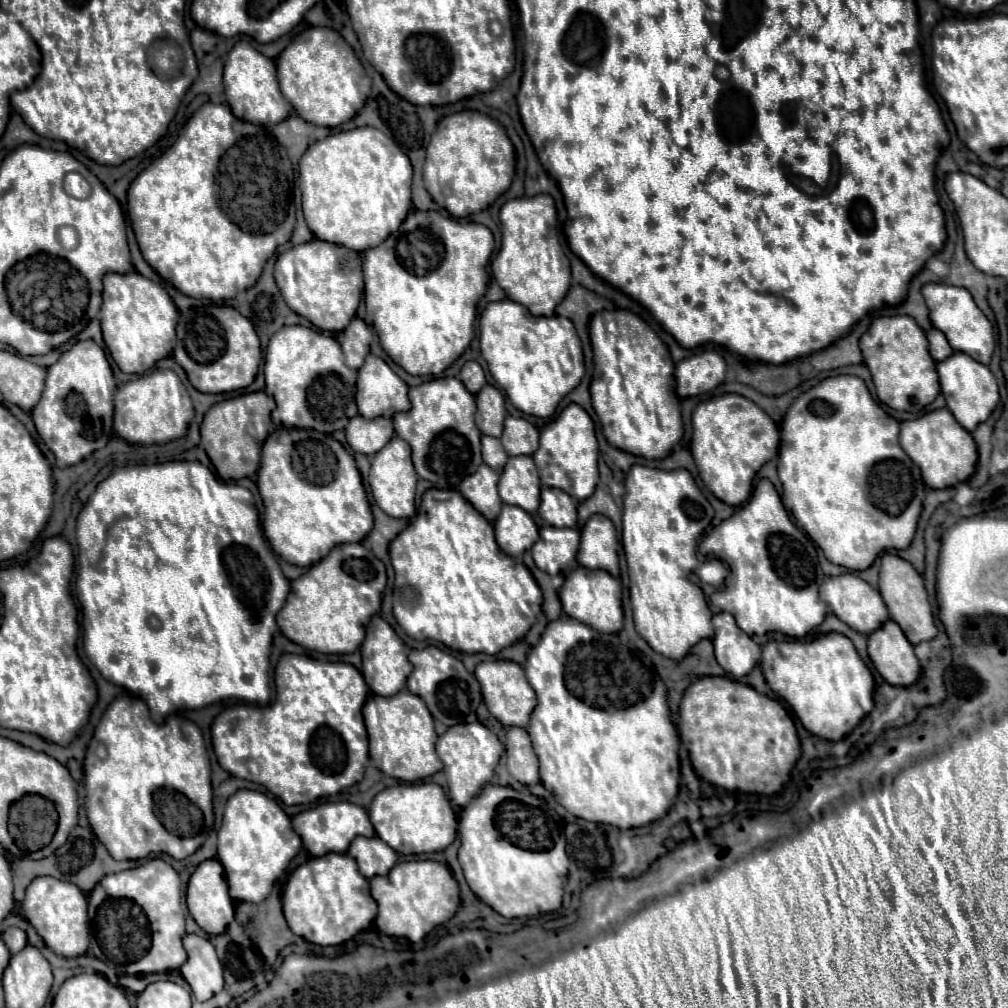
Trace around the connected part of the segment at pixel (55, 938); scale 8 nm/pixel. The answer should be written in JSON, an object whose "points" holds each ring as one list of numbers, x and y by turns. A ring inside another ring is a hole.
{"points":[[36,877,28,889,22,903,22,911,30,925,38,931,44,943,62,957,78,957,88,949,88,915,86,915,86,895,68,881,58,881,54,877]]}

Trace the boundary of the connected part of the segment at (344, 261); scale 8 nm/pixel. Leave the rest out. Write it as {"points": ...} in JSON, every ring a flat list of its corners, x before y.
{"points":[[312,239,282,253,274,267,276,285,286,305,322,331,342,331,356,315,362,297,362,259,336,243]]}

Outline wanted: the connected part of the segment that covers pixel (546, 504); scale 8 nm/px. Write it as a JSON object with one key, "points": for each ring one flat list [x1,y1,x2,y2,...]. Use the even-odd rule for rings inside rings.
{"points":[[542,487,538,515,554,527,576,527,576,501,562,489]]}

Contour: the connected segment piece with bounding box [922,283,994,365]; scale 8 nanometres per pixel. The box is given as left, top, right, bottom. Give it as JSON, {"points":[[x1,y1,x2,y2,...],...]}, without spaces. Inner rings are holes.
{"points":[[926,283,922,287,922,295,924,295,924,301,930,309,932,325,936,329,942,329,942,333,946,333,946,339,950,341,950,347,954,351,970,353,970,357,988,365,990,357,992,357,992,351,994,351,994,333,992,333,990,321,976,307,972,295,964,287,952,287,952,285,946,285,946,283]]}

